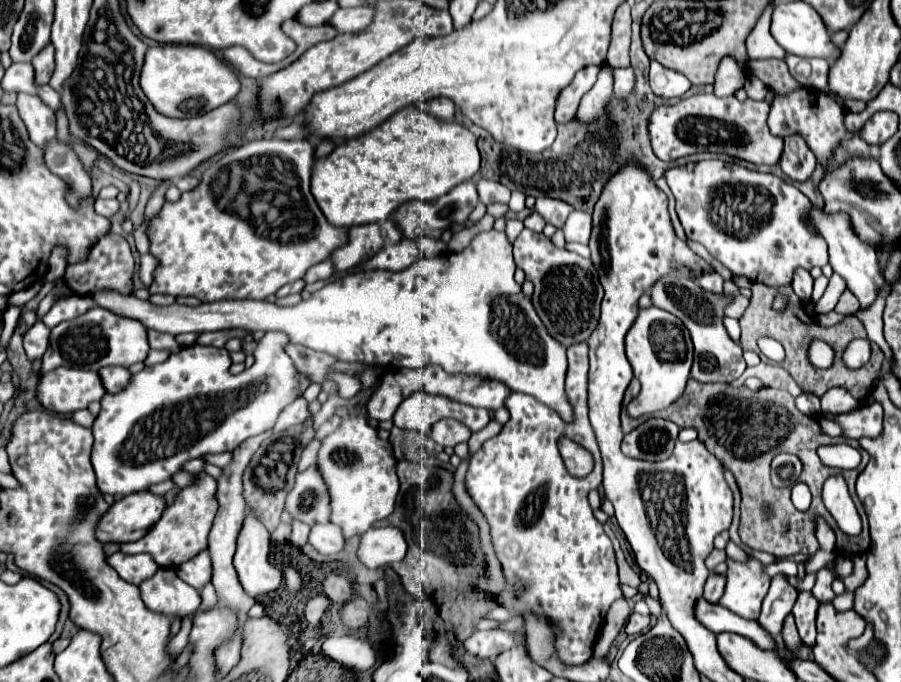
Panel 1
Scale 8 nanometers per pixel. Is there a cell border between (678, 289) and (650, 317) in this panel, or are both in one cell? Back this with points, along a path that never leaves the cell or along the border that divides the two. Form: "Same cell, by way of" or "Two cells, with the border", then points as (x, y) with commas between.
Two cells, with the border (654, 305), (680, 318), (690, 332), (694, 346), (694, 360), (690, 371), (690, 379)

